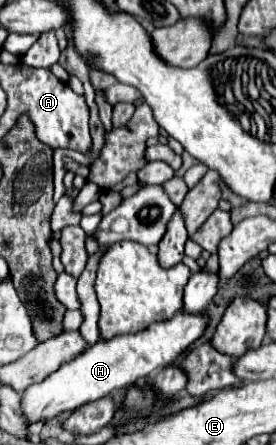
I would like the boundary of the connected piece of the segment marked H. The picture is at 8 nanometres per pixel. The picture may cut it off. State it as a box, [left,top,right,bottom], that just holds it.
[20,272,218,424]

